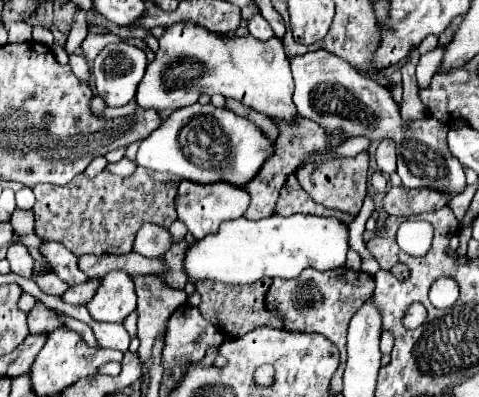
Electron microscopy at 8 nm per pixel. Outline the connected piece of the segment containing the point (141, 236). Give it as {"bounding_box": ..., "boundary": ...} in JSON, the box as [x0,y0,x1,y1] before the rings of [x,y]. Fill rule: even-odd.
{"bounding_box":[133,224,170,258],"boundary":[[[144,224],[136,234],[133,251],[147,258],[160,258],[170,248],[170,232],[156,228],[156,224]]]}

